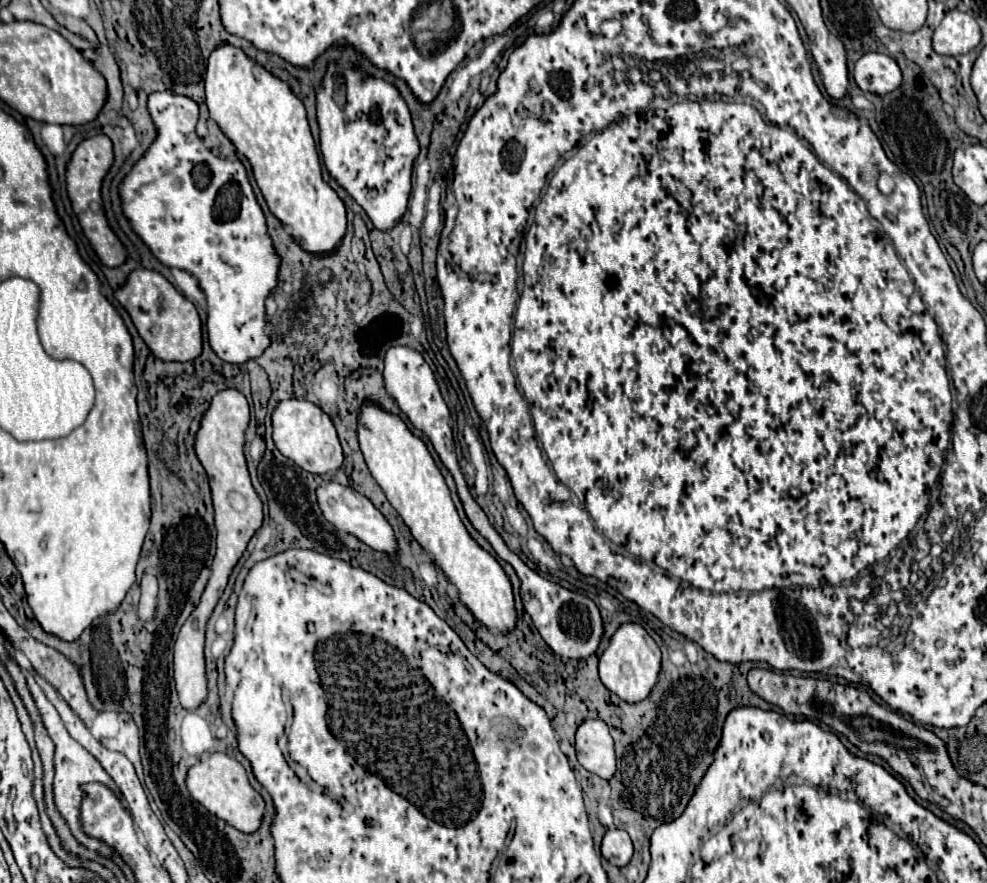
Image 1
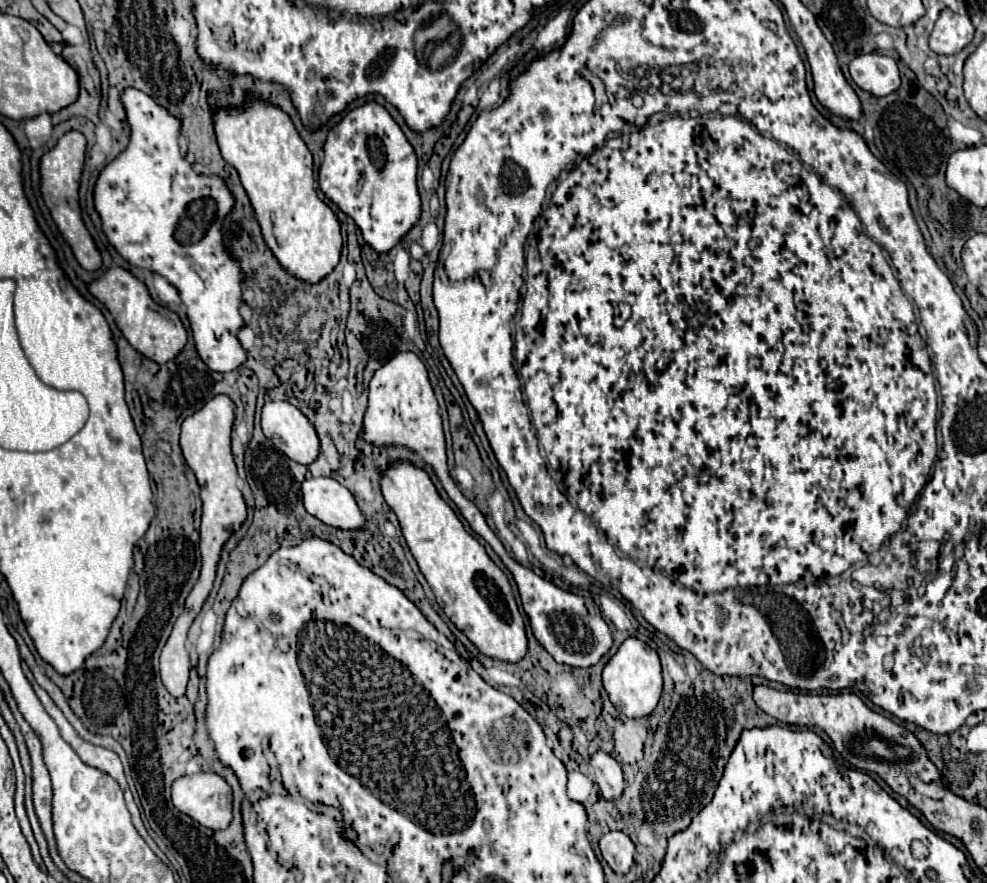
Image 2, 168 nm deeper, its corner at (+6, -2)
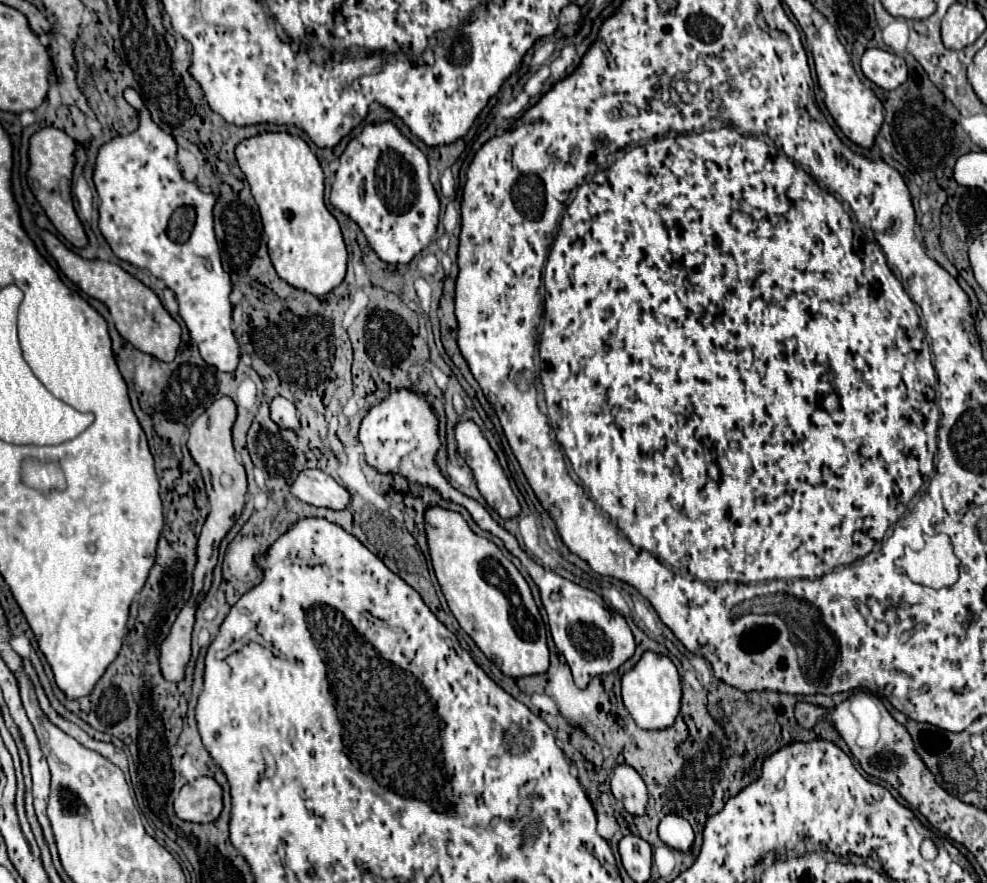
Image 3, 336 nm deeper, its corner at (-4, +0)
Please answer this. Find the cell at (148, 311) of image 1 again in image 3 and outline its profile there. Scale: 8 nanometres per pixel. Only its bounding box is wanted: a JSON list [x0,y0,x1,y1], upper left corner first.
[39,230,181,362]

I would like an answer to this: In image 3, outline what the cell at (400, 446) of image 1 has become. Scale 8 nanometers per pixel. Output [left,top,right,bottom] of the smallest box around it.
[425,506,549,678]

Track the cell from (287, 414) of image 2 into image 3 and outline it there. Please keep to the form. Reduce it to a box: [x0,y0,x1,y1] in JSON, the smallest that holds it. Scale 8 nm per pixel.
[271,396,299,428]

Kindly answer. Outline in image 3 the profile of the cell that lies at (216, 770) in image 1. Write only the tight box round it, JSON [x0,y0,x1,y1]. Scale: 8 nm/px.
[173,776,223,822]

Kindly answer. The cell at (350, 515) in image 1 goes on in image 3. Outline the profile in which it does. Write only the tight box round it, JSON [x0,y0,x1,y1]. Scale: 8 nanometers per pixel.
[291,468,351,510]

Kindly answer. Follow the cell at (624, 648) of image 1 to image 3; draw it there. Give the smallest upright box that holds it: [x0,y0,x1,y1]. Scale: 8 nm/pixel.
[623,652,681,730]

